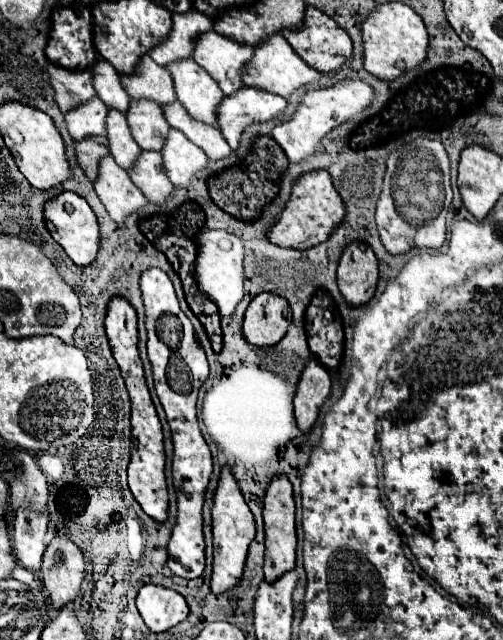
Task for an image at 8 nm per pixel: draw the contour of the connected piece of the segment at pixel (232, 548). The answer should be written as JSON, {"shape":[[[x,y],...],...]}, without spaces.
{"shape":[[[230,466],[222,468],[218,488],[214,490],[214,506],[212,506],[212,532],[214,532],[214,572],[212,572],[212,592],[226,592],[234,588],[244,572],[244,562],[248,554],[248,546],[254,538],[254,516],[244,502],[242,490],[230,470]]]}

